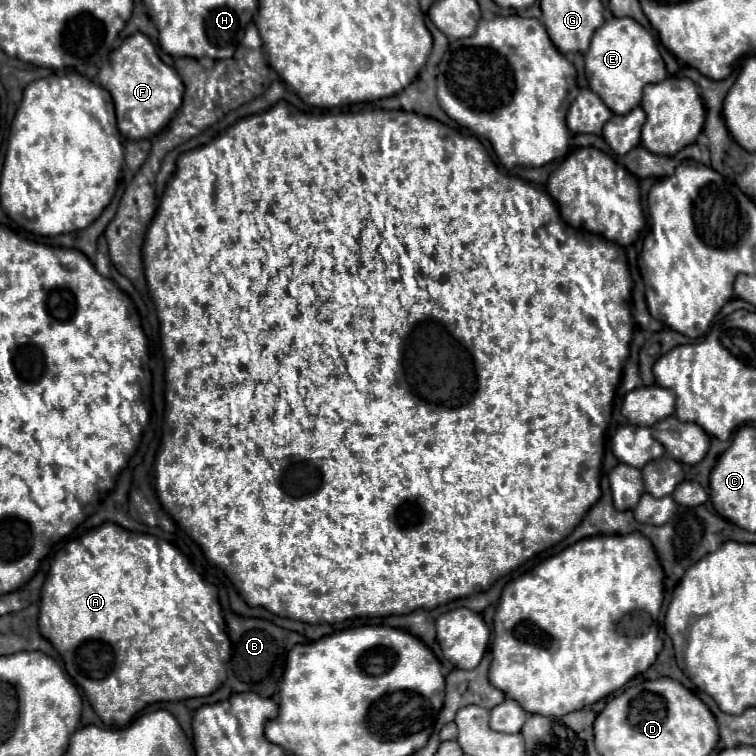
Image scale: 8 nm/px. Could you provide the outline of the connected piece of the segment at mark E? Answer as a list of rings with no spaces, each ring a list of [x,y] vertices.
[[[613,17],[605,21],[595,31],[591,47],[584,54],[584,58],[589,87],[617,115],[625,115],[641,103],[645,85],[661,83],[661,79],[667,77],[667,69],[659,55],[653,35],[629,17]]]

